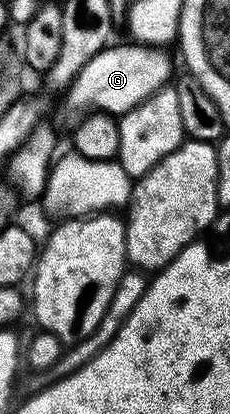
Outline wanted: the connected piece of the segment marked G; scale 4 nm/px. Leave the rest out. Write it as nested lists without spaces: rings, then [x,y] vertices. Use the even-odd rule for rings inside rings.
[[[140,43],[128,44],[106,46],[78,71],[62,96],[67,114],[97,110],[120,117],[159,92],[172,80],[173,65],[166,50]]]

